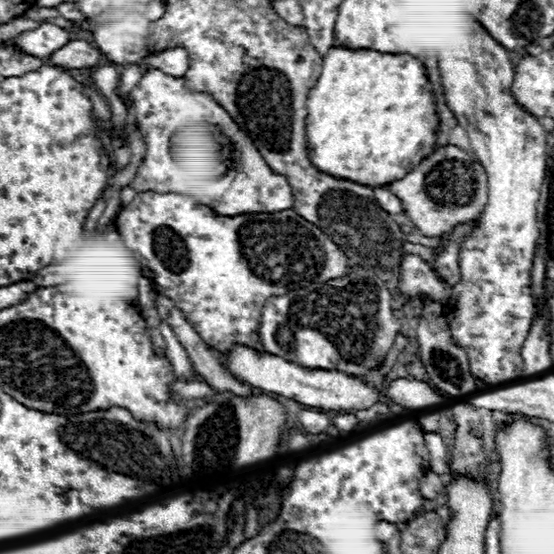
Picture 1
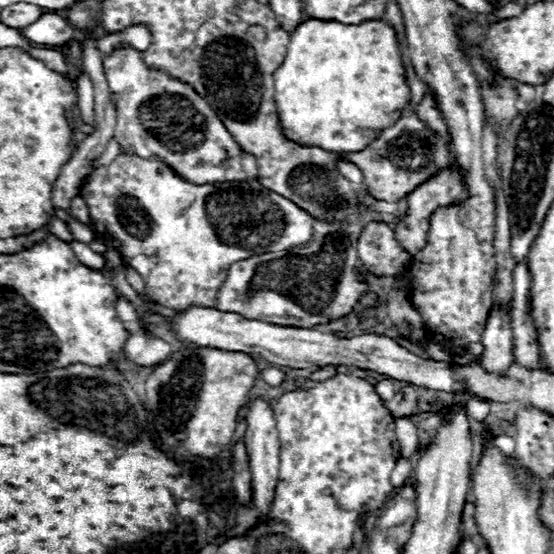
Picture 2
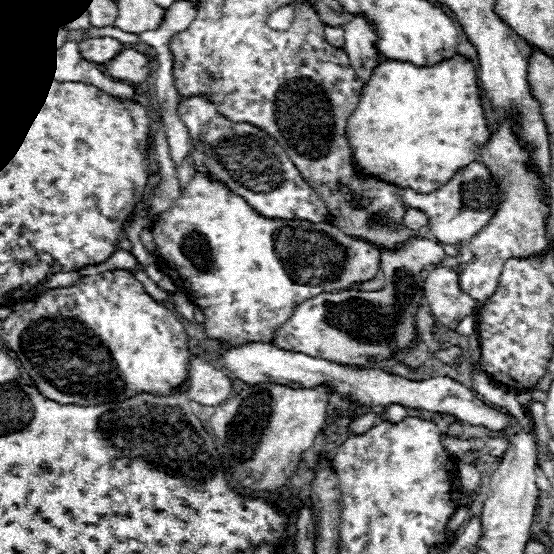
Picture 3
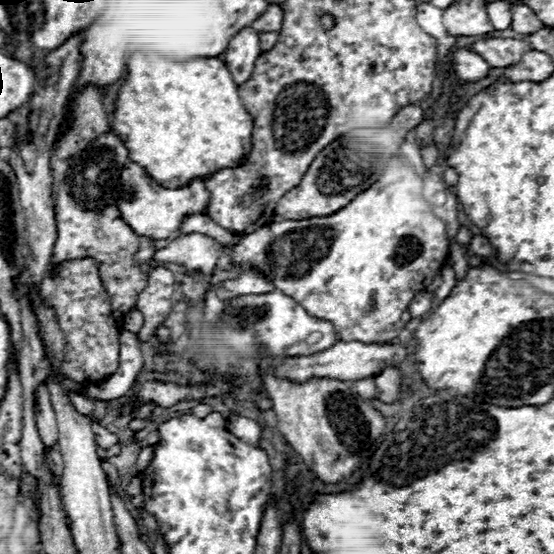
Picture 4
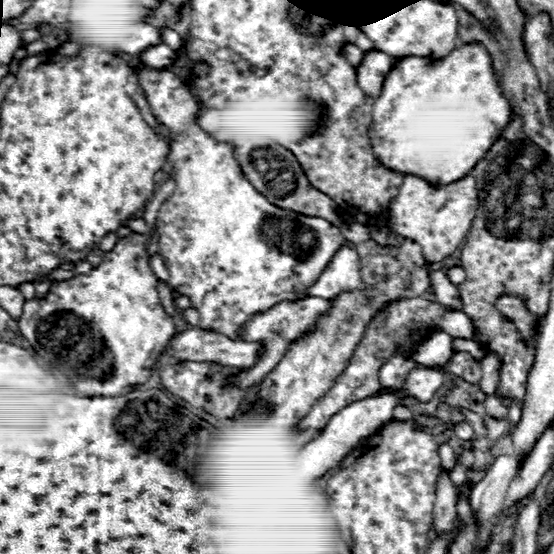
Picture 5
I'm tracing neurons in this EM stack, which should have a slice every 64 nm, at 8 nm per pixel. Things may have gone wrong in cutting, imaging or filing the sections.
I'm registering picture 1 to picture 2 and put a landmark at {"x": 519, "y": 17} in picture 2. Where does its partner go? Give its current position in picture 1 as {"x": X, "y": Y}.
{"x": 553, "y": 51}

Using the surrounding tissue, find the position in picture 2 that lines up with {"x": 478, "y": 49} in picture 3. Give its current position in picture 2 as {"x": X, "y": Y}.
{"x": 403, "y": 5}

